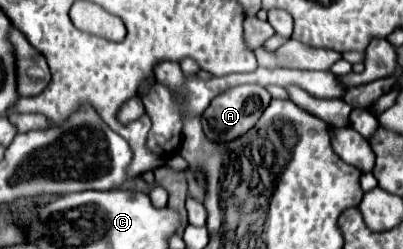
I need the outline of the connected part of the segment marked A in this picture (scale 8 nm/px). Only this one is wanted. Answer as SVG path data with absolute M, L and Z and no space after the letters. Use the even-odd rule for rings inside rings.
M238 85L234 89L224 91L222 95L212 99L210 107L202 115L206 137L214 143L228 143L228 141L242 137L248 129L252 129L258 123L268 101L270 101L270 95L266 93L266 89L258 85ZM248 97L252 97L252 101L248 101Z

